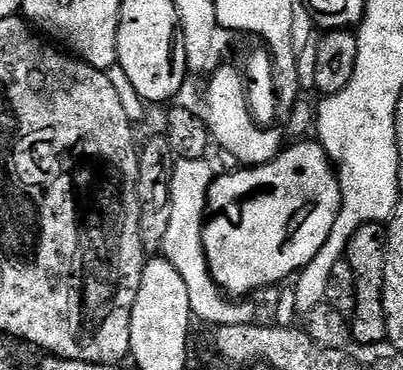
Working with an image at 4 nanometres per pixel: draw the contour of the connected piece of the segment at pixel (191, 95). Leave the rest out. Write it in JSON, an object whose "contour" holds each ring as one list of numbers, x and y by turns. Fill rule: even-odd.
{"contour":[[223,65,205,80,206,92,201,95,191,85,183,86,176,96,177,106,192,110,203,119,204,125,210,131,211,140,222,146,234,159,239,159,239,164,248,167,258,167,261,163,272,161,283,150,284,140,278,135,278,131,254,131,254,123,250,123,250,115,246,115,246,103,242,103,242,83,238,83,238,67]]}

